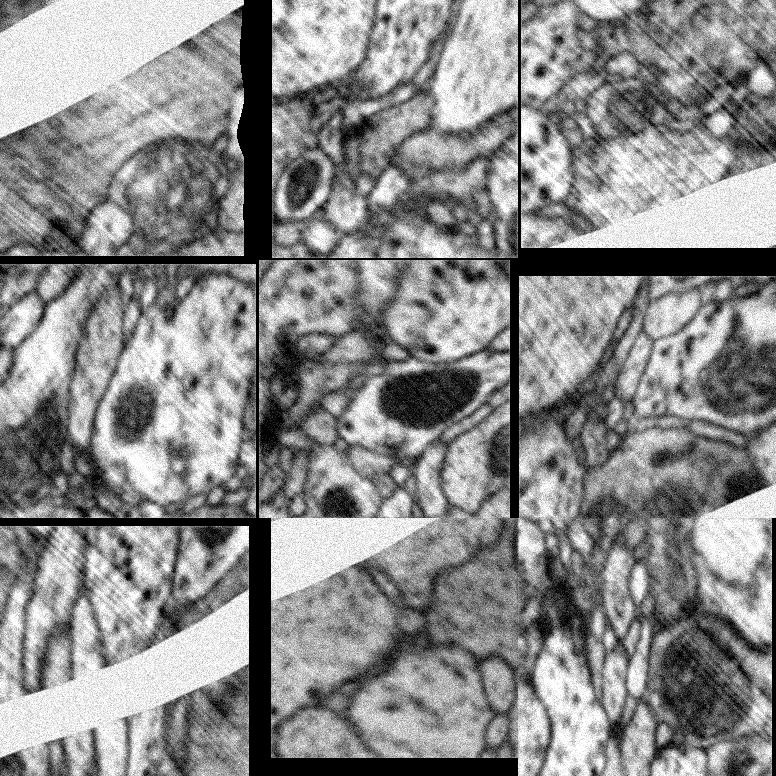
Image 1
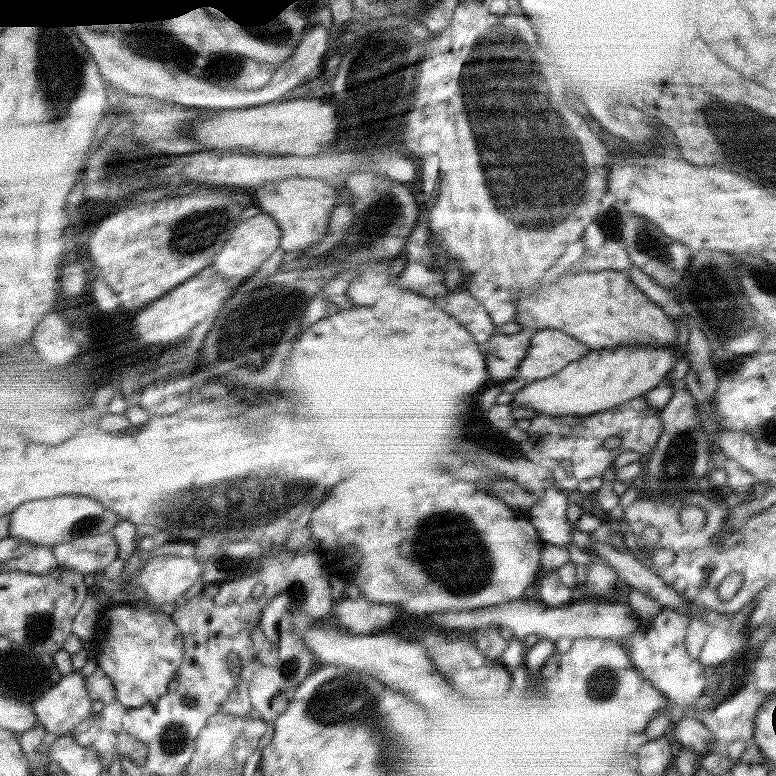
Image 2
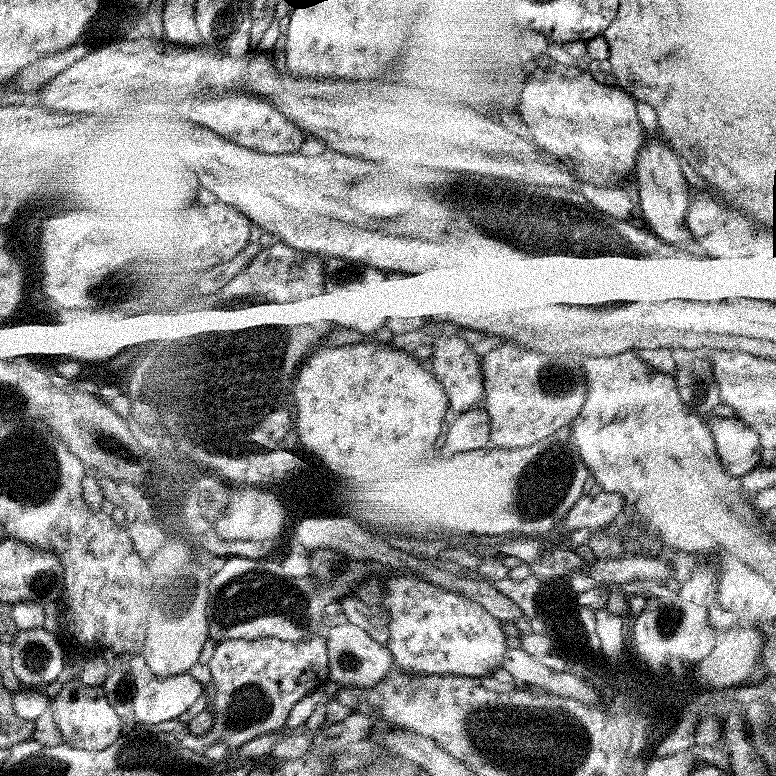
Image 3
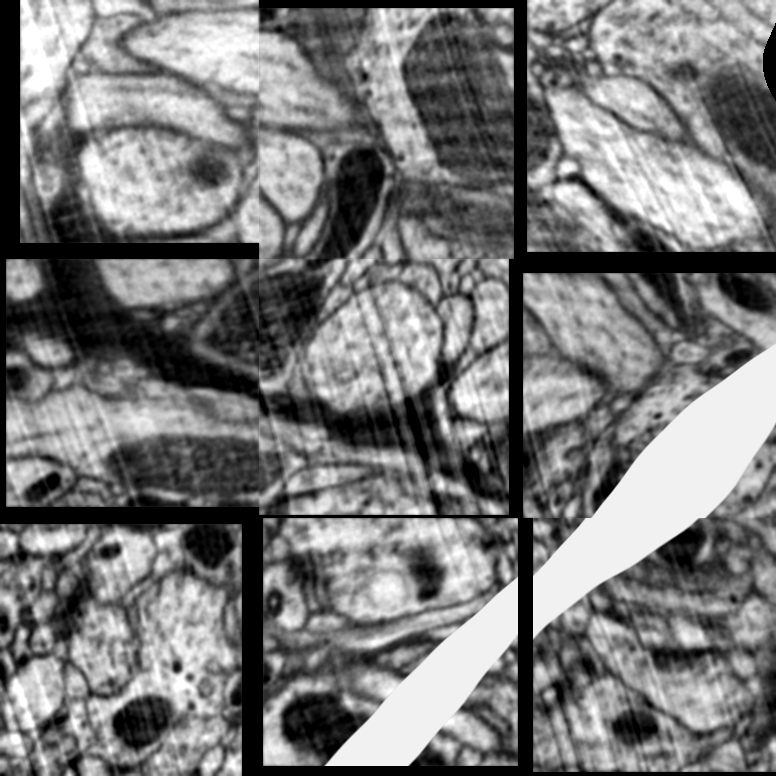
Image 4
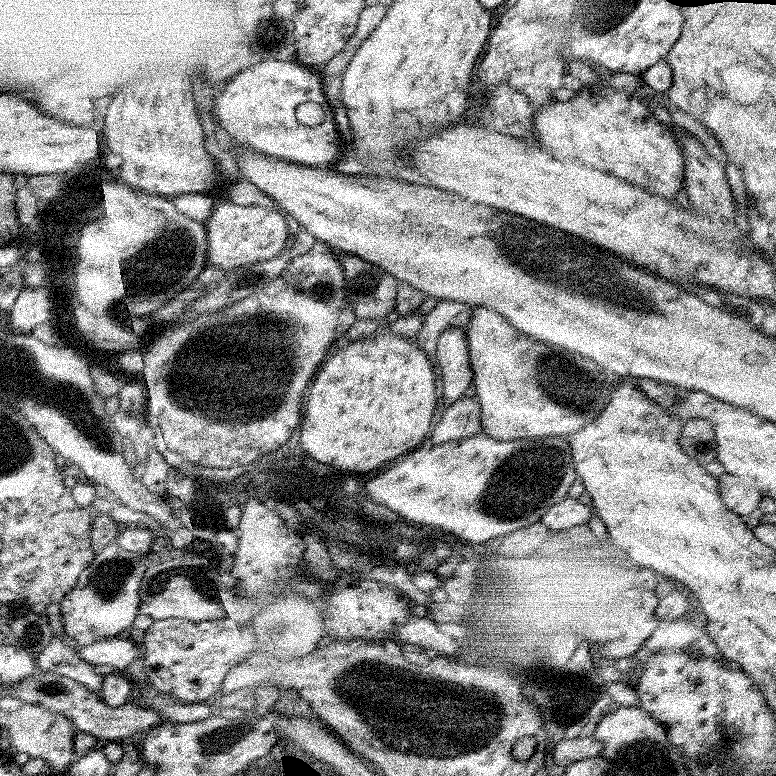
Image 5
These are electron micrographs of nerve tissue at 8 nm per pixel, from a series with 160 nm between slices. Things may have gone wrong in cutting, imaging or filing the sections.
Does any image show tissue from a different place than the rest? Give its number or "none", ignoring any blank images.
1

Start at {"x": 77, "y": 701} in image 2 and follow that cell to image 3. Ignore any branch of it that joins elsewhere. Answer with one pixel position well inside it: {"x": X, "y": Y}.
{"x": 157, "y": 700}

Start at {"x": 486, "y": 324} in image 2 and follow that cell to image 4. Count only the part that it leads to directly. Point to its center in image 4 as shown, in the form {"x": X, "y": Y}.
{"x": 423, "y": 276}

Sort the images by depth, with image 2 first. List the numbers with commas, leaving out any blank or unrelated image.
2, 4, 3, 5

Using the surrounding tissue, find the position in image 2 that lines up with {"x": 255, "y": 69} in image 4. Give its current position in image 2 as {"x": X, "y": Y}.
{"x": 267, "y": 147}

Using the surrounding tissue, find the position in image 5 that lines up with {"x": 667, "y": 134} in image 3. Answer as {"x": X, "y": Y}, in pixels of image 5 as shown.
{"x": 728, "y": 183}

